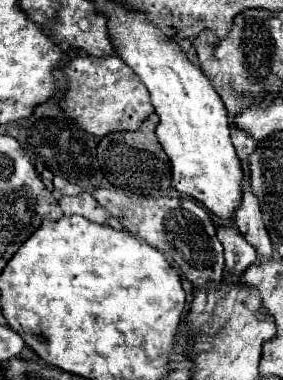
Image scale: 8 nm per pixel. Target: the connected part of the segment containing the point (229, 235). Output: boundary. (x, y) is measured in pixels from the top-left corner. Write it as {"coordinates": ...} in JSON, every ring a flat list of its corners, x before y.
{"coordinates":[[218,227,218,239,224,245,224,257,226,257,226,269,232,275,244,273,252,263,258,261,256,251,252,245,246,243,246,239,240,235,234,227]]}

